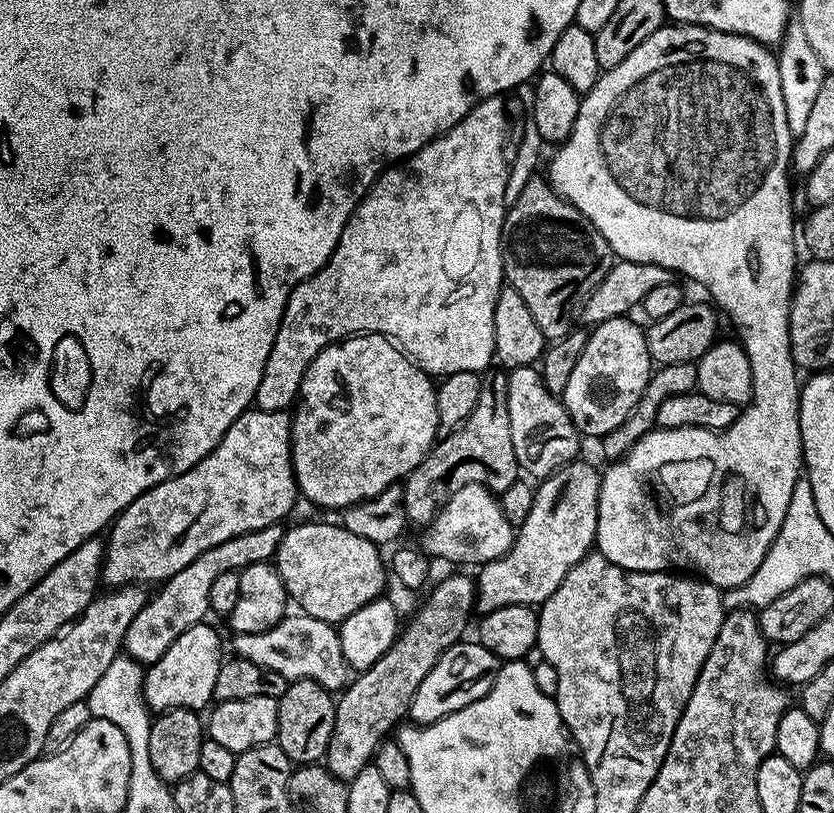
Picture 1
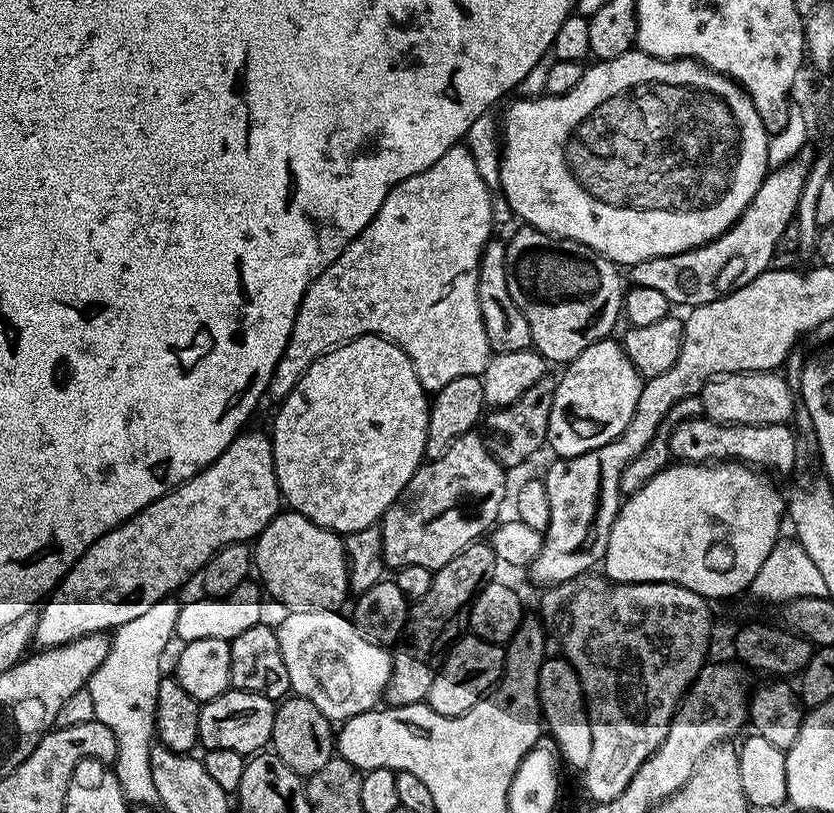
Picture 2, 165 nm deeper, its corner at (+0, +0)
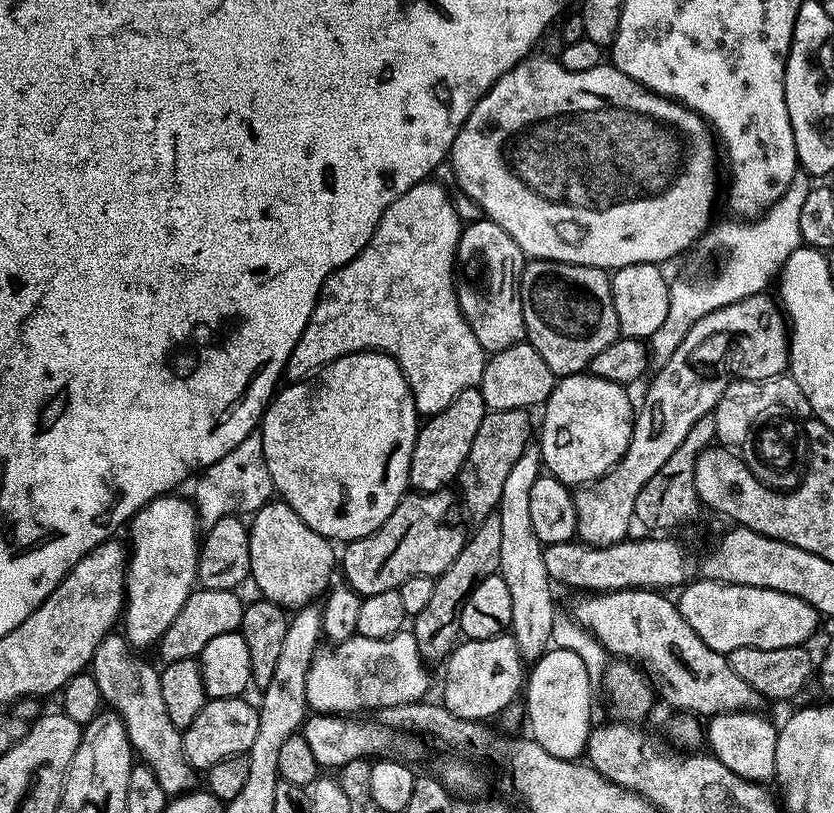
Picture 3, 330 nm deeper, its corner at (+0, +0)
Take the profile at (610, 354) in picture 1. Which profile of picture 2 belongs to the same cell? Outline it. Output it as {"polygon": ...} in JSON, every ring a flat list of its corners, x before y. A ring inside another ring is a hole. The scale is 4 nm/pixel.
{"polygon":[[609,338,594,342,594,346,586,346,578,358,563,369,564,377,559,377,554,394,554,407,550,409,550,426,548,427,547,447,556,451,557,457,577,456,590,450,598,450,598,446,606,446,614,438,626,430,626,426,634,418,638,406,638,394,642,387,640,372,632,365,624,352,623,343,619,339]]}

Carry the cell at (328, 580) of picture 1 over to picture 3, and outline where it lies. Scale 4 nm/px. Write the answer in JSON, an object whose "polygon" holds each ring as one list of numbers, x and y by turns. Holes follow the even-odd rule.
{"polygon":[[276,498,262,506,250,520,248,529,250,538,250,570,252,571,251,583,256,583,256,588,265,600,272,600,285,610,299,610,313,602,319,601,327,593,333,583,332,571,338,568,338,552,322,534,310,530,306,522,298,518,298,514,289,504]]}

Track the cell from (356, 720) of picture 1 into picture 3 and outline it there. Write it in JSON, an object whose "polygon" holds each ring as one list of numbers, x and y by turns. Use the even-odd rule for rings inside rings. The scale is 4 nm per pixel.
{"polygon":[[494,511,485,520,479,521,476,528,462,546,461,553,455,558,444,573,435,577,436,585,430,603,422,609,422,614,414,617,410,631,418,642,418,650,425,661,447,661,448,655,461,639,460,619,462,606,466,598,474,590,476,581,485,580,487,576,497,575,502,558,502,518,499,511]]}

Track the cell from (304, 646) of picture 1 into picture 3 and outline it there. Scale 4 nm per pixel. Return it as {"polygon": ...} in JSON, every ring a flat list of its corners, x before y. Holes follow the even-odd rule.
{"polygon":[[401,630,394,633,392,636,388,636,384,640,378,638,366,638,359,634,351,636,346,642,335,646,324,646,317,651,316,656,312,659,312,665,310,670,306,674,306,698,308,699,309,709,316,714,360,714,363,708,373,708,373,710,379,710,386,706,398,706,399,704,413,704,415,700,424,700,427,697,428,692,428,672,426,669,425,661,420,655,418,650,418,642,414,639,411,631]]}

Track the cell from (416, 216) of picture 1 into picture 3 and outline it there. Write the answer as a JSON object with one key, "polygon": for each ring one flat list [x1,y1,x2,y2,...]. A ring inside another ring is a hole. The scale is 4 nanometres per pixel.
{"polygon":[[432,178,424,180,421,184,410,186,410,190,406,190,406,194,402,194,402,198,398,198,382,214,382,218,378,222,370,242,366,242,364,249,353,260,346,262,346,266,342,266,337,272,331,272,328,275,320,291,320,296,316,299,314,310,310,314,310,322,306,322,306,330,302,330,302,334,298,338,298,342,288,359,286,376,289,381,295,382,297,380,309,379,309,377,319,372,320,369,330,362,334,362,351,352,367,352,369,350,384,352,398,362,398,366,402,370,402,374,412,391,417,413,424,418,446,410,446,406,450,406,450,402,454,402,454,398,458,398,458,394,462,394,462,390,479,385,484,373,486,353,484,347,478,342,478,338,474,338,474,330,470,330,470,326,458,306,454,269,456,266,456,247,460,241,462,223,460,224,460,216,456,213,456,204,448,197,447,190,448,188,443,183,439,183]]}

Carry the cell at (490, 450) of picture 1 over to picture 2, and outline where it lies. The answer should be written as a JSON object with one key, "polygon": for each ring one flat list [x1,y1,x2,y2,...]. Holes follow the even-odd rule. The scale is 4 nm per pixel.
{"polygon":[[470,431,460,435,441,458,421,463,420,468,403,488,380,522,385,565,392,570,402,566,425,566,436,571,450,562,465,546,475,543,499,521,500,510,506,498,507,471,489,454,483,435]]}

